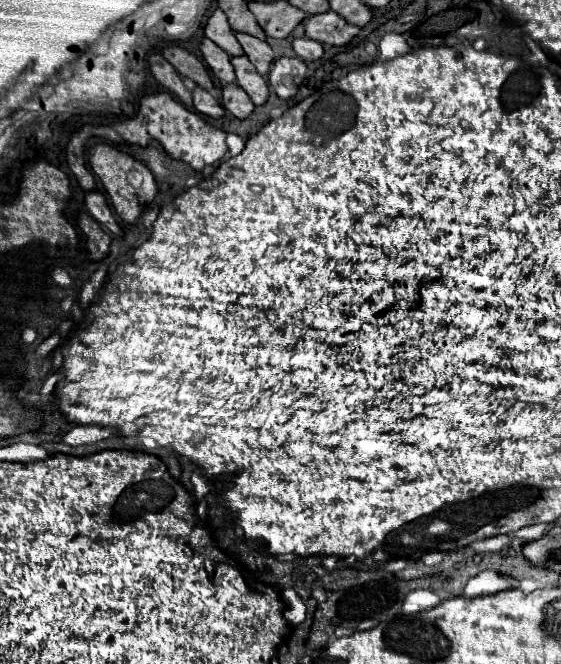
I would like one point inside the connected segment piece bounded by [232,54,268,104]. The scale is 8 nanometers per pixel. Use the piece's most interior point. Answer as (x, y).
(246, 75)

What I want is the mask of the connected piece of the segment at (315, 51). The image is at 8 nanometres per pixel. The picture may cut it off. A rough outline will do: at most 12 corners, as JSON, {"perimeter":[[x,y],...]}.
{"perimeter":[[294,38],[292,48],[302,60],[318,60],[324,54],[320,42]]}

